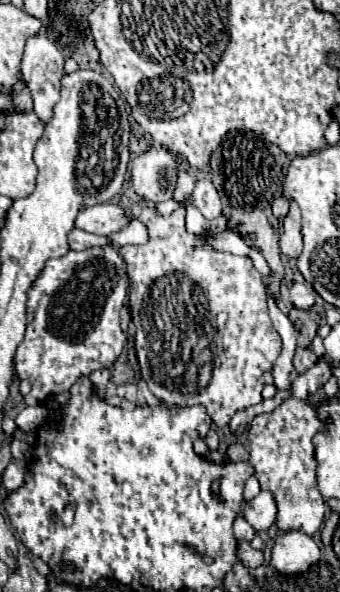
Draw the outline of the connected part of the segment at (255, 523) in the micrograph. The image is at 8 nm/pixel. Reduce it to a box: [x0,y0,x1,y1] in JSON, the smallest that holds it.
[244,491,276,533]

